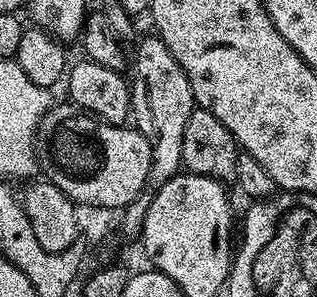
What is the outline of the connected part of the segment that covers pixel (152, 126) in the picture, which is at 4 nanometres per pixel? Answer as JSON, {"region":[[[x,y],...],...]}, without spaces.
{"region":[[[151,37],[146,39],[138,47],[138,56],[133,56],[132,59],[132,71],[134,67],[134,79],[132,75],[132,86],[130,89],[130,105],[132,108],[132,123],[138,132],[144,136],[150,143],[152,149],[152,169],[150,170],[150,183],[157,185],[160,183],[167,183],[173,175],[179,174],[183,170],[182,154],[184,153],[184,125],[188,125],[188,117],[196,110],[196,104],[194,101],[194,94],[192,93],[192,85],[188,81],[188,77],[184,73],[184,69],[176,61],[176,57],[172,57],[172,53],[168,49],[168,45],[164,45],[164,41],[157,37]]]}

